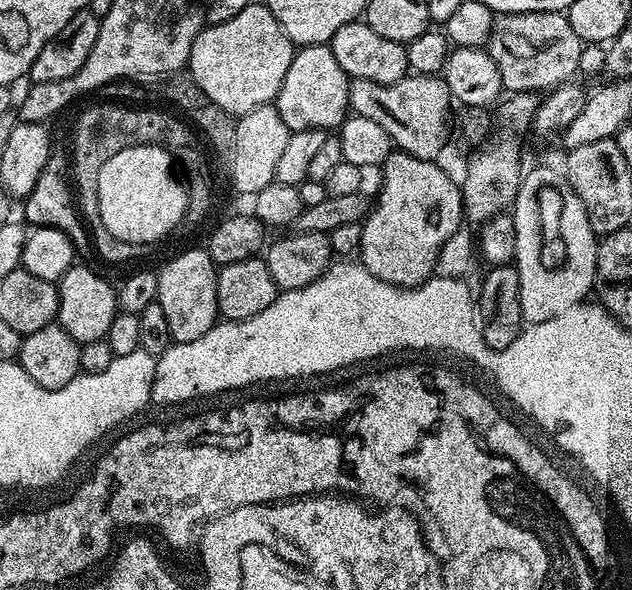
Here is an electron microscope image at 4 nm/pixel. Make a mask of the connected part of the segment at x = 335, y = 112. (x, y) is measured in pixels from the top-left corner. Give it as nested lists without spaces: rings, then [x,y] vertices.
[[[329,45],[301,47],[291,60],[276,107],[289,131],[320,128],[332,130],[339,127],[349,111],[349,76],[338,64]]]

